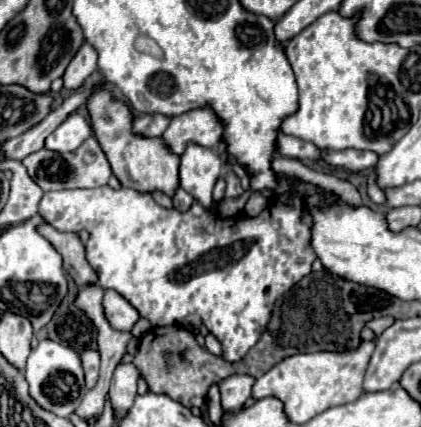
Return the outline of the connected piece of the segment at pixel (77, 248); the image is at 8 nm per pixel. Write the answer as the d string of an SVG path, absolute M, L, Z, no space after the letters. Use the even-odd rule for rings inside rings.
M47 222L39 224L37 232L41 232L41 236L45 236L53 244L53 248L63 256L63 268L65 268L65 272L69 272L73 276L77 286L97 282L97 274L89 266L89 262L85 258L85 246L77 234L61 232Z

